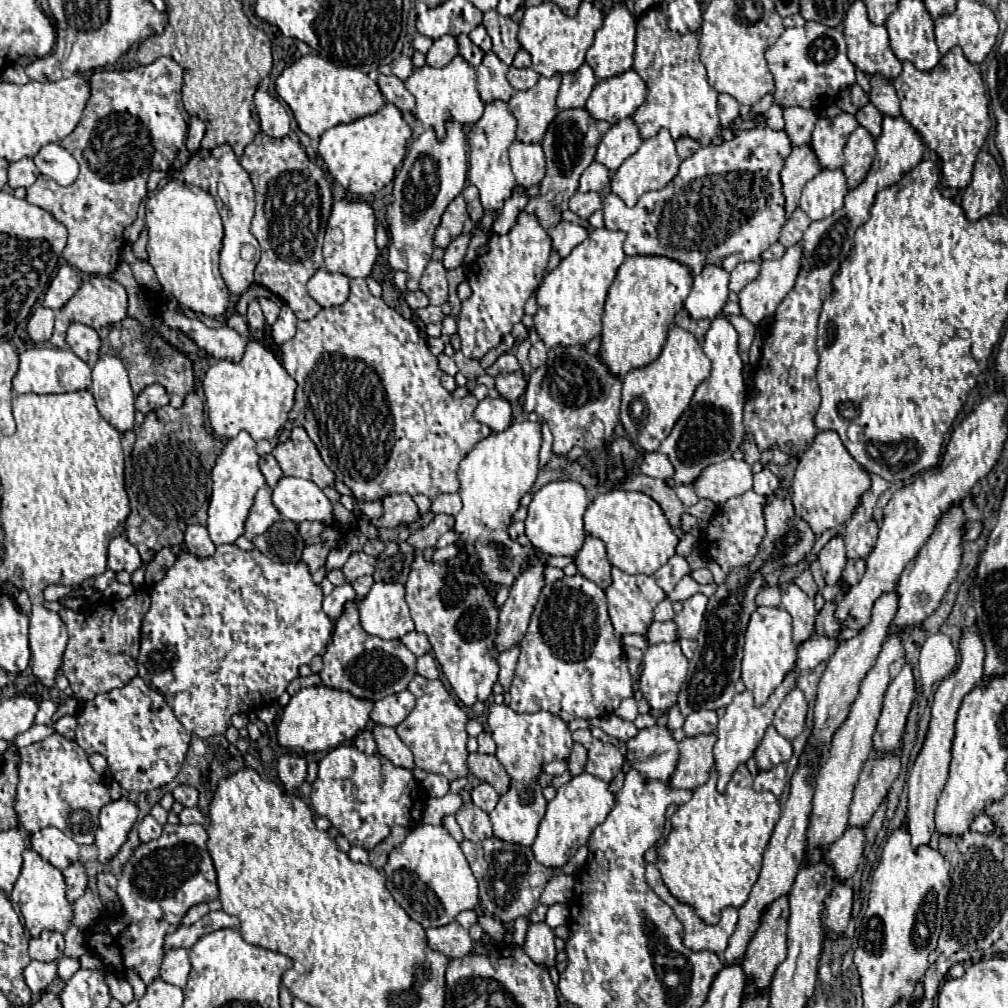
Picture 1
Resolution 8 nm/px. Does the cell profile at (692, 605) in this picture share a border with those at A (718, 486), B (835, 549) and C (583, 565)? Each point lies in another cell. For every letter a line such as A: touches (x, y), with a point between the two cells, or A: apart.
A: apart
B: apart
C: apart

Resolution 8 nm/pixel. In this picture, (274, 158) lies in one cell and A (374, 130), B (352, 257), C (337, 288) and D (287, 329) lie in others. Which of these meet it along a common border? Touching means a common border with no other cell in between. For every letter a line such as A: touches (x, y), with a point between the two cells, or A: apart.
A: touches (326, 172)
B: touches (324, 235)
C: touches (307, 291)
D: touches (291, 310)

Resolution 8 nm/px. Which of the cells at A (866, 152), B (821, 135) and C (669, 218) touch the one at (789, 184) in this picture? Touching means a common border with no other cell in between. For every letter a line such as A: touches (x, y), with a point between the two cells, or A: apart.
A: apart
B: touches (814, 155)
C: touches (780, 183)

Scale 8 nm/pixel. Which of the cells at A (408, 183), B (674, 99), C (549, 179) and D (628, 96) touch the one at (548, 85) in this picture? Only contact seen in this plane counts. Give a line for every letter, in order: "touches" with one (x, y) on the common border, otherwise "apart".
A: apart
B: apart
C: touches (548, 126)
D: apart

